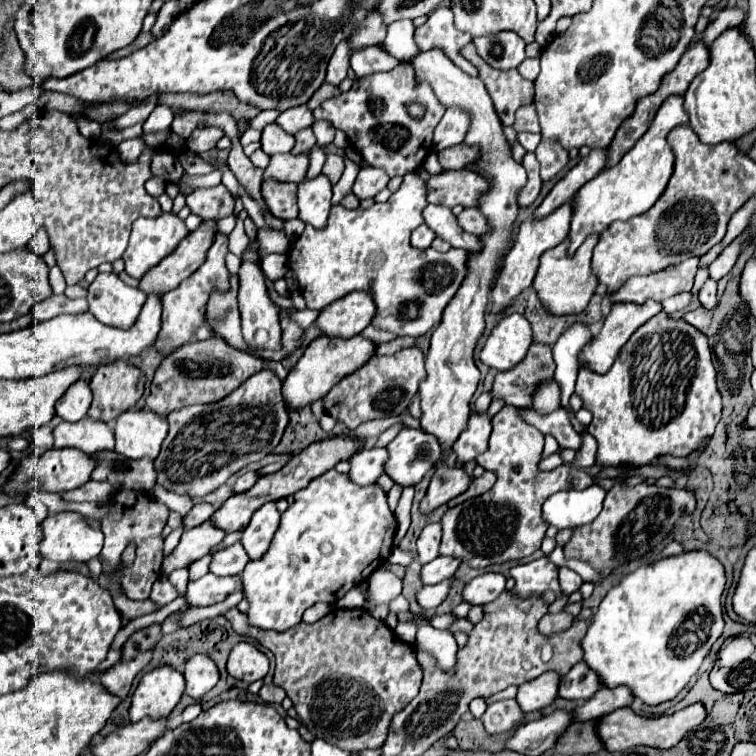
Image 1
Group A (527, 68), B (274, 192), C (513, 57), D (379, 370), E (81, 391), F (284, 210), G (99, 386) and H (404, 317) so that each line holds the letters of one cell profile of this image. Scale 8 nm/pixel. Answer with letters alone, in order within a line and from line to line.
A
B F
C
D
E
G
H

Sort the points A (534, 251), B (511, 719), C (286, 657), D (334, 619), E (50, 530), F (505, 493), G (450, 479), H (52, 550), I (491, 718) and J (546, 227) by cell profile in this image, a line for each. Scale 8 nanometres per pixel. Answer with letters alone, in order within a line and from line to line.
A J
B I
C D
E H
F
G

